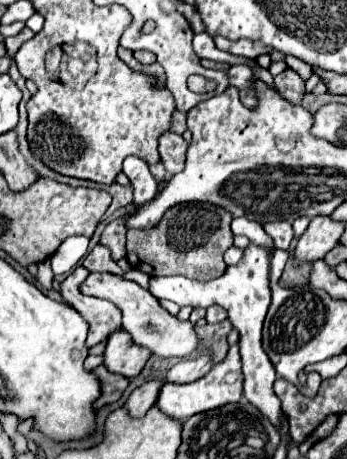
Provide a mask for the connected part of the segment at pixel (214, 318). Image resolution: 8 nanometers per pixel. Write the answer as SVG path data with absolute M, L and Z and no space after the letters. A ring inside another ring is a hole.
M212 304L212 306L208 308L208 312L206 312L208 324L216 324L216 322L220 322L220 320L224 320L224 318L226 318L226 310L224 310L222 306L218 306L218 304Z

